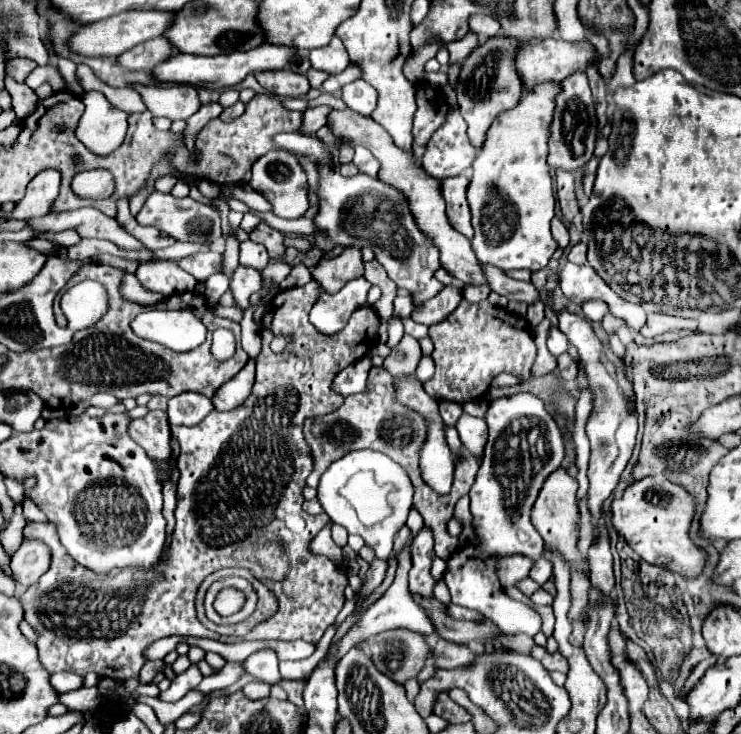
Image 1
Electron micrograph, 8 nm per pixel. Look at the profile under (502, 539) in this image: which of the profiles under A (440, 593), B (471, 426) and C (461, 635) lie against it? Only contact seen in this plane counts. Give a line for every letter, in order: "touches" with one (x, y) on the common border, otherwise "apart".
A: touches (449, 590)
B: touches (486, 437)
C: touches (492, 623)

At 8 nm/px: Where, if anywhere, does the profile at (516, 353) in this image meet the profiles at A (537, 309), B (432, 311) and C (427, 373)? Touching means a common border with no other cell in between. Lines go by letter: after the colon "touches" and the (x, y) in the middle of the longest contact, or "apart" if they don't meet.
A: touches (527, 322)
B: touches (447, 315)
C: touches (435, 369)

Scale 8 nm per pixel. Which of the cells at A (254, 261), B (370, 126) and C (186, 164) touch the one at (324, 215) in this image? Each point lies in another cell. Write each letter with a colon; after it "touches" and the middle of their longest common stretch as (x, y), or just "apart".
A: apart
B: touches (413, 216)
C: touches (277, 133)

